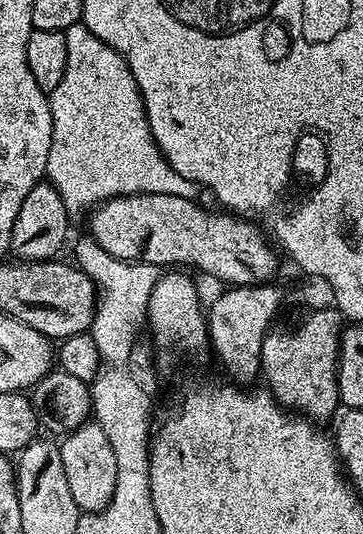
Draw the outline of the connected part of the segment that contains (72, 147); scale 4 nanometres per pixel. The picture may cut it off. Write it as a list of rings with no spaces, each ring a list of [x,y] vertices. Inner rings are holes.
[[[83,21],[74,23],[64,31],[66,36],[66,73],[62,84],[50,92],[48,103],[52,109],[52,139],[46,171],[47,181],[62,196],[69,215],[87,215],[112,198],[124,198],[128,194],[161,194],[195,199],[202,187],[197,182],[178,176],[171,164],[164,159],[146,120],[146,108],[138,84],[126,64],[126,60],[114,48],[108,46],[86,28]]]

